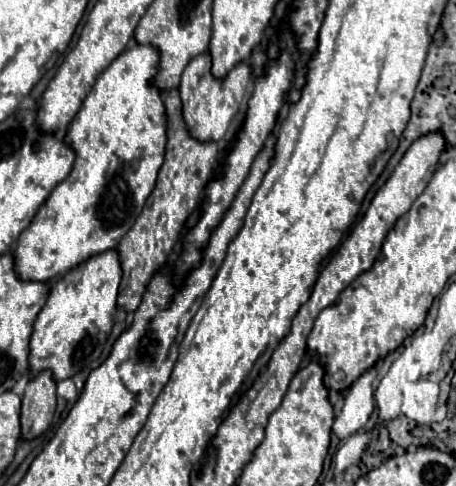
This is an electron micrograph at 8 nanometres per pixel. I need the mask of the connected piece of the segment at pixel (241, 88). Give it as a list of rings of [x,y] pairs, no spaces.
[[[201,53],[199,57],[191,59],[187,69],[181,75],[179,95],[183,103],[183,121],[187,125],[187,131],[197,141],[223,141],[231,129],[233,119],[243,109],[243,103],[247,99],[247,91],[251,87],[251,69],[247,63],[239,63],[231,73],[223,79],[215,79],[211,75],[211,57],[209,53]]]

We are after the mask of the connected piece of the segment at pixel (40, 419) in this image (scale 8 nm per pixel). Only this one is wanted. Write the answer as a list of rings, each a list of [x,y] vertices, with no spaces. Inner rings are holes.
[[[49,371],[39,373],[27,383],[21,399],[21,439],[35,439],[47,431],[55,413],[55,381]]]

